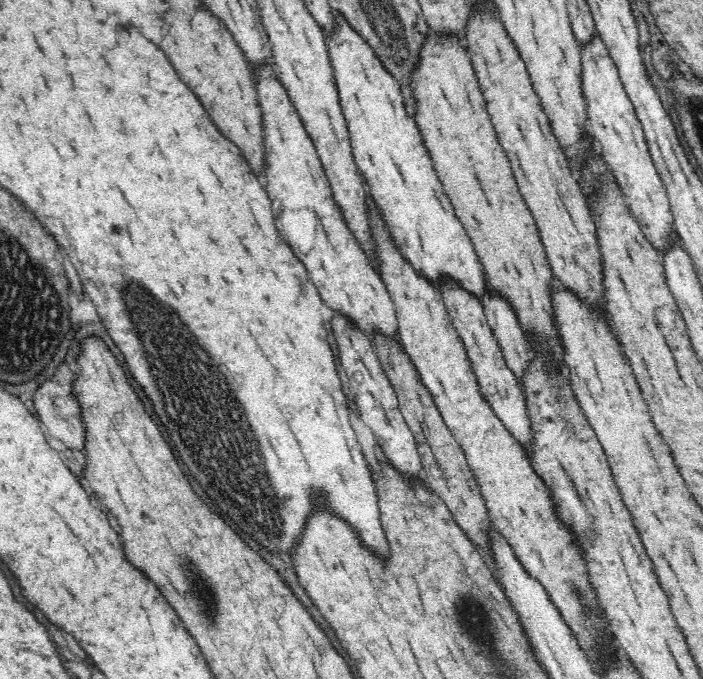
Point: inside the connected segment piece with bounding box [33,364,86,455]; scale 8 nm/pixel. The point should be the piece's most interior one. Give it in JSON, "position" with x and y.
{"position":[58,411]}

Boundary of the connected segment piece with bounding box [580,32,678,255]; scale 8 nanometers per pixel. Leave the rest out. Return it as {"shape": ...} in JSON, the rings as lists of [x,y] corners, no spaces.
{"shape":[[[597,32],[592,41],[580,46],[580,59],[582,95],[588,111],[586,130],[598,142],[601,156],[611,168],[642,234],[660,255],[664,255],[678,237],[667,190],[654,166],[641,122],[620,80],[617,66]]]}

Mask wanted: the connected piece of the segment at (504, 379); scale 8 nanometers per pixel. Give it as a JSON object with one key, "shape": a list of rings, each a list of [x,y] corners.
{"shape":[[[448,277],[441,281],[439,291],[450,320],[465,346],[472,370],[478,380],[481,395],[492,407],[495,415],[502,421],[506,430],[510,432],[523,450],[526,451],[526,448],[532,444],[534,431],[532,431],[532,425],[530,425],[530,419],[528,419],[526,412],[523,389],[519,385],[520,383],[518,383],[518,378],[514,377],[514,373],[506,366],[505,358],[496,337],[493,335],[481,299],[476,298],[465,288],[457,284],[456,281],[452,281]]]}

